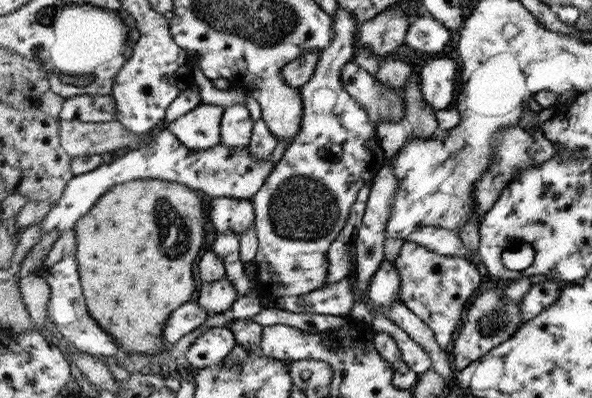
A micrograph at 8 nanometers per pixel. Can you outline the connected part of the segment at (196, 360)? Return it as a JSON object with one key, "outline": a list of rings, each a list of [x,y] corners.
{"outline":[[[228,326],[204,329],[194,341],[187,358],[194,368],[206,368],[223,362],[236,344],[237,339]]]}

